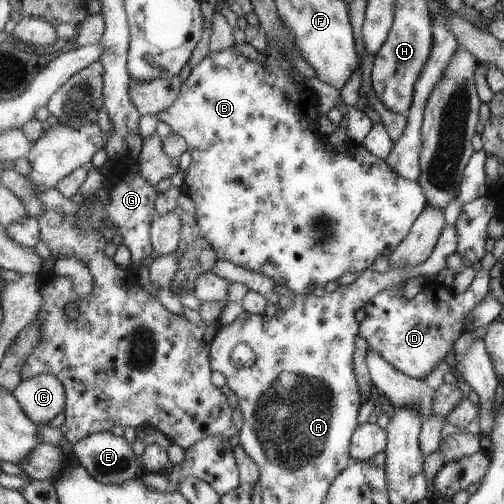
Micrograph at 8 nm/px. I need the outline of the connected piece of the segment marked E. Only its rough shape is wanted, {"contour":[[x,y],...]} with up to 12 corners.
{"contour":[[95,432],[72,444],[98,482],[121,484],[142,472],[129,442]]}

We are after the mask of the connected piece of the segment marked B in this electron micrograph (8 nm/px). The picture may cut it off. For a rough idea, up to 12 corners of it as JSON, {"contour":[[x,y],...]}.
{"contour":[[209,51],[157,119],[218,260],[297,296],[426,209],[315,128],[285,56]]}

